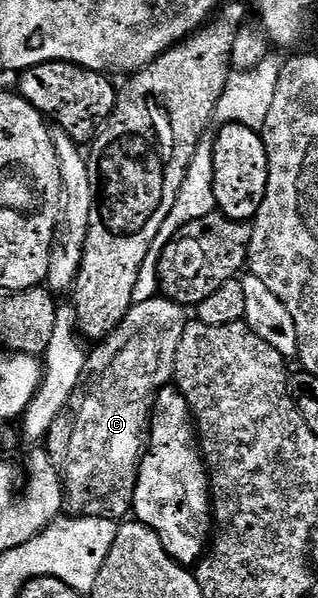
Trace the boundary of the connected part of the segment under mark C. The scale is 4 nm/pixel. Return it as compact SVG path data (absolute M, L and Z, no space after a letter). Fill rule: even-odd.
M166 297L131 306L127 316L119 322L119 328L127 337L125 343L117 347L103 367L89 367L97 369L97 375L89 383L87 393L83 393L85 399L69 397L63 410L67 419L62 417L63 431L59 431L63 433L59 435L61 461L56 461L55 467L61 482L67 477L77 481L77 509L81 509L81 517L120 517L132 510L139 465L149 447L151 411L157 393L174 380L177 349L189 322L186 314L182 303ZM71 453L77 453L75 465L79 471L71 469Z

